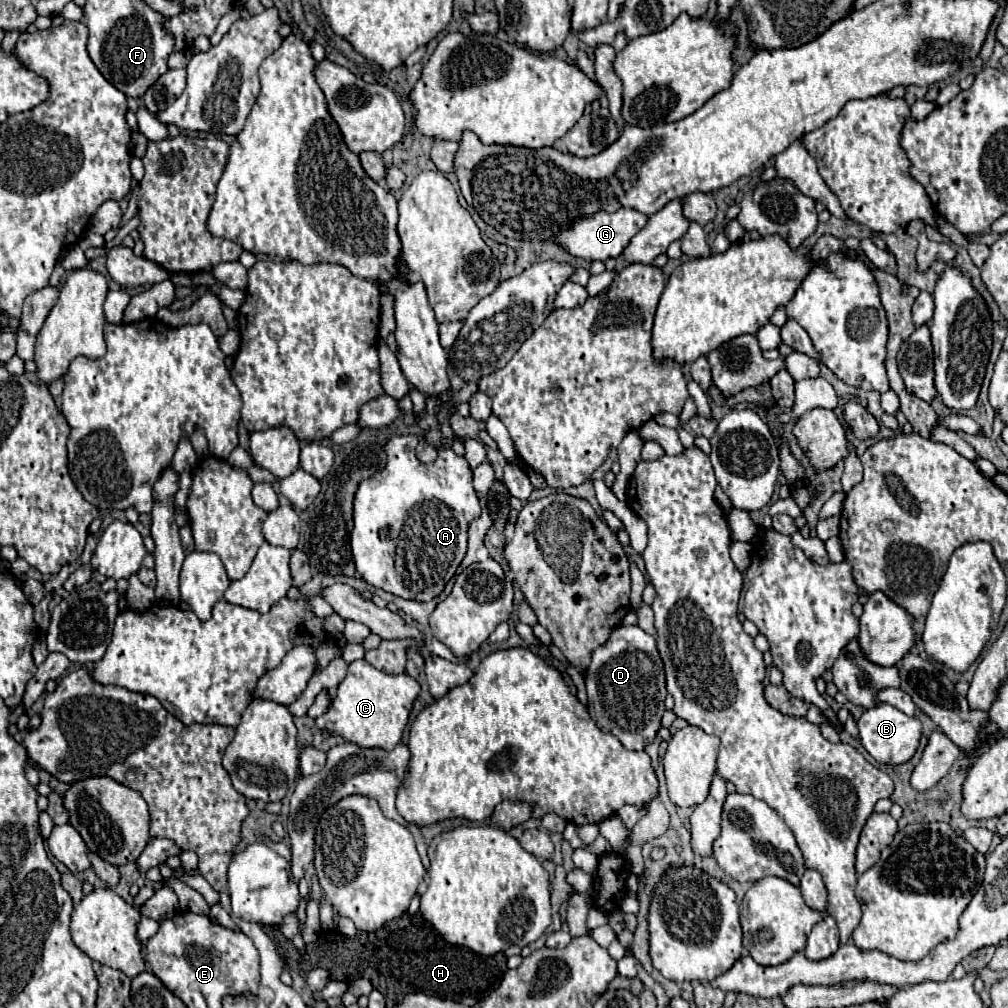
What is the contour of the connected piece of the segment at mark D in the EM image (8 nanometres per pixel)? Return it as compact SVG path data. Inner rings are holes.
M619 625L607 643L595 649L595 657L587 669L587 695L589 695L589 715L597 723L599 729L615 735L625 749L641 751L649 745L661 727L661 717L665 713L663 699L667 697L665 691L665 673L663 661L655 647L655 637L645 633L639 625Z

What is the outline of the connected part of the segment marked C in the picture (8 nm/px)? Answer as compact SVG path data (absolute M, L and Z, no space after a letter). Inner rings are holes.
M365 659L353 661L347 677L337 689L335 701L321 717L315 719L315 727L341 735L345 741L357 743L359 747L379 747L391 751L391 747L395 747L403 737L419 691L421 685L407 673L391 675L375 669Z

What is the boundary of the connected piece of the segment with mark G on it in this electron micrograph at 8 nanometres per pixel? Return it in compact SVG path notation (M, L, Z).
M619 209L615 213L597 211L593 215L577 217L575 221L571 221L569 229L563 229L561 233L557 233L555 243L563 247L567 253L571 253L573 257L581 257L591 263L607 261L611 257L619 257L623 249L629 245L629 241L645 227L645 223L647 223L647 217L635 209Z

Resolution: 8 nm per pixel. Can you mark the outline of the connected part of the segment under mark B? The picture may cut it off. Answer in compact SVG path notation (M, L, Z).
M879 703L873 709L867 709L857 721L859 739L867 753L881 765L901 765L909 761L921 739L921 721L917 717L909 717L897 707L889 703Z

